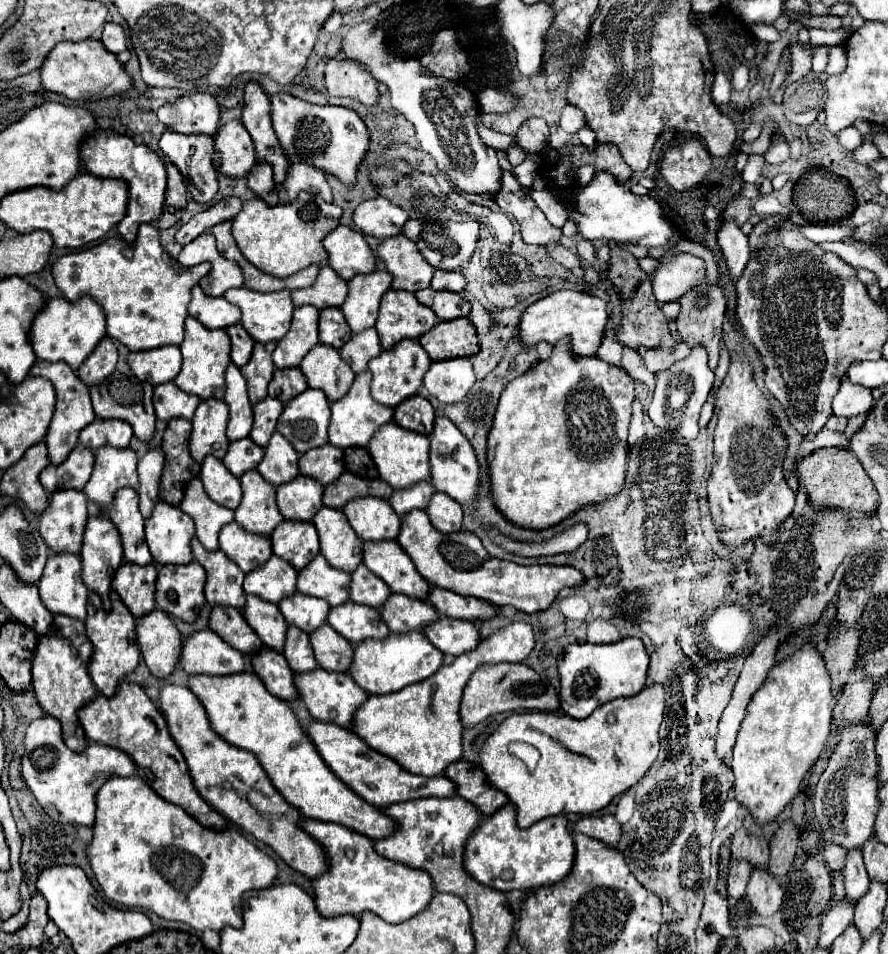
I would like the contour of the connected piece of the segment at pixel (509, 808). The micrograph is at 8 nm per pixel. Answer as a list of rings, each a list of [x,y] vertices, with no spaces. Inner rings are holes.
[[[512,803],[500,807],[494,815],[484,817],[482,823],[468,837],[464,847],[464,869],[478,883],[498,889],[498,891],[528,891],[544,885],[554,885],[562,881],[574,863],[574,841],[568,829],[568,819],[564,815],[546,817],[528,829],[516,825],[516,809]],[[504,869],[514,871],[512,881],[502,881],[500,873]]]

